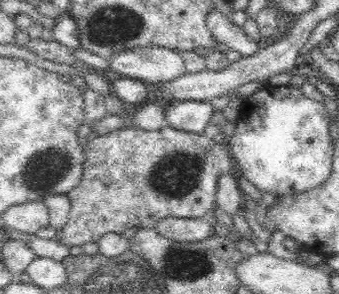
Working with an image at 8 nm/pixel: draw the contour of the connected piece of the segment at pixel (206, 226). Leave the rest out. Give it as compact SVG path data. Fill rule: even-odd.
M211 210L199 218L163 218L153 229L165 238L181 243L195 243L215 237L215 224L217 217Z

